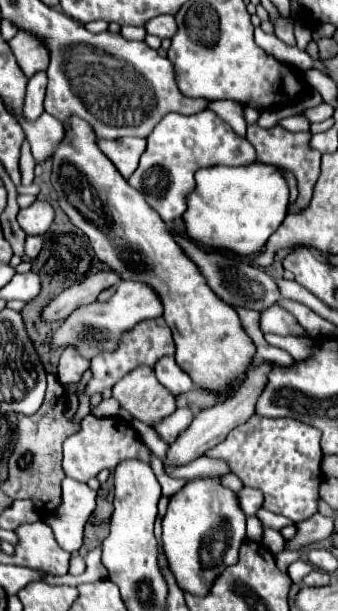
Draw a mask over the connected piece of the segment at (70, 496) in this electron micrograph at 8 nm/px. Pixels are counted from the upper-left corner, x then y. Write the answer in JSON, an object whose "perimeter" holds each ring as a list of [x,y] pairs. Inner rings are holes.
{"perimeter":[[[69,477],[63,479],[61,487],[61,505],[53,511],[53,515],[45,517],[45,523],[53,529],[59,547],[67,553],[75,553],[83,541],[83,525],[95,509],[97,491],[91,491],[85,483],[73,481]]]}

